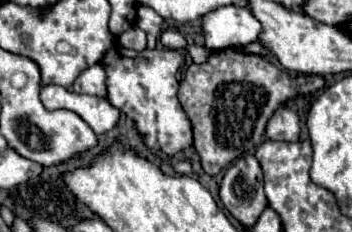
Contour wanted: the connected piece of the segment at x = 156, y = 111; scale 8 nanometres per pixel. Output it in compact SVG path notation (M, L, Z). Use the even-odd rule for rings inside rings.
M113 44L105 60L101 62L109 76L109 96L107 100L119 108L127 118L133 120L135 130L143 138L143 144L157 152L161 150L167 156L175 156L193 146L193 128L177 100L177 70L183 64L183 58L177 50L157 48L157 50L127 50L119 44Z

